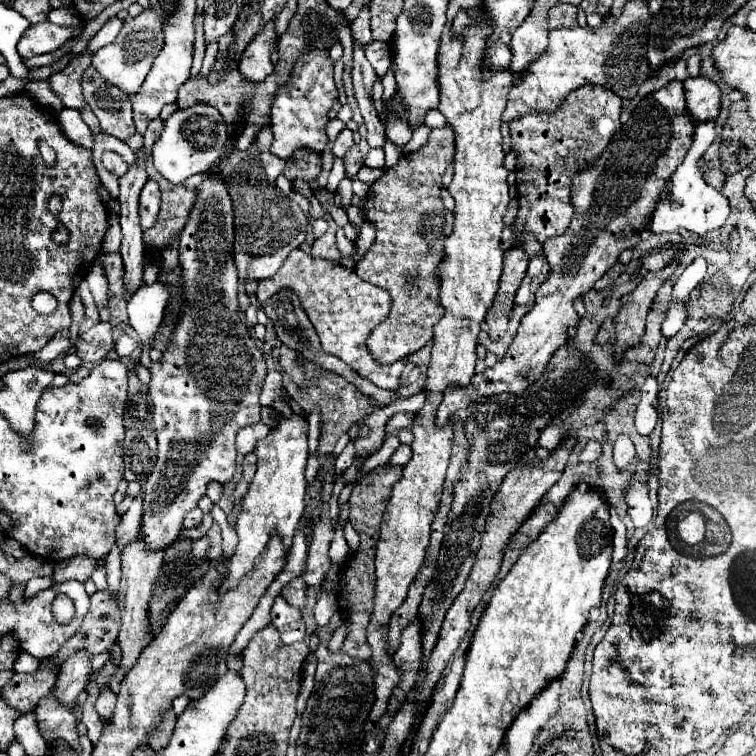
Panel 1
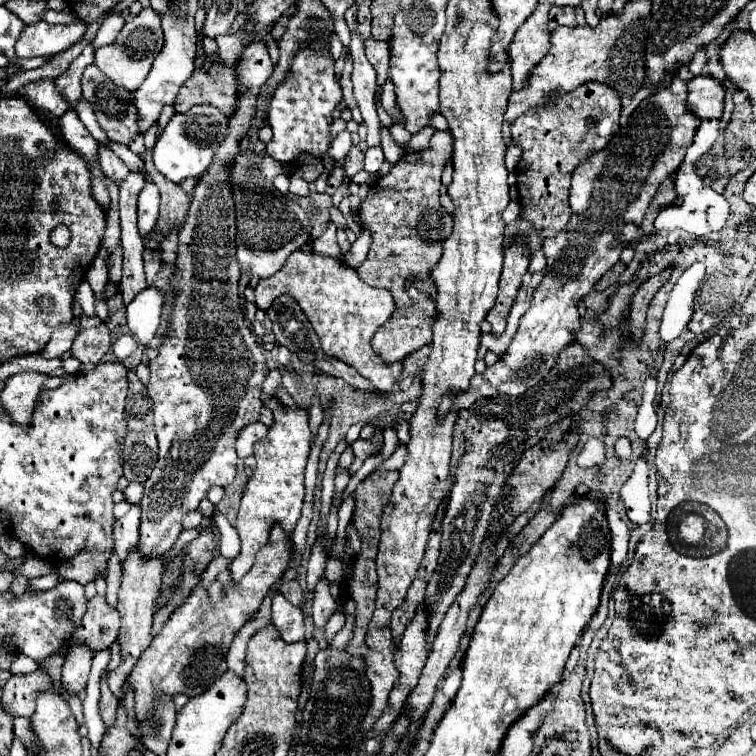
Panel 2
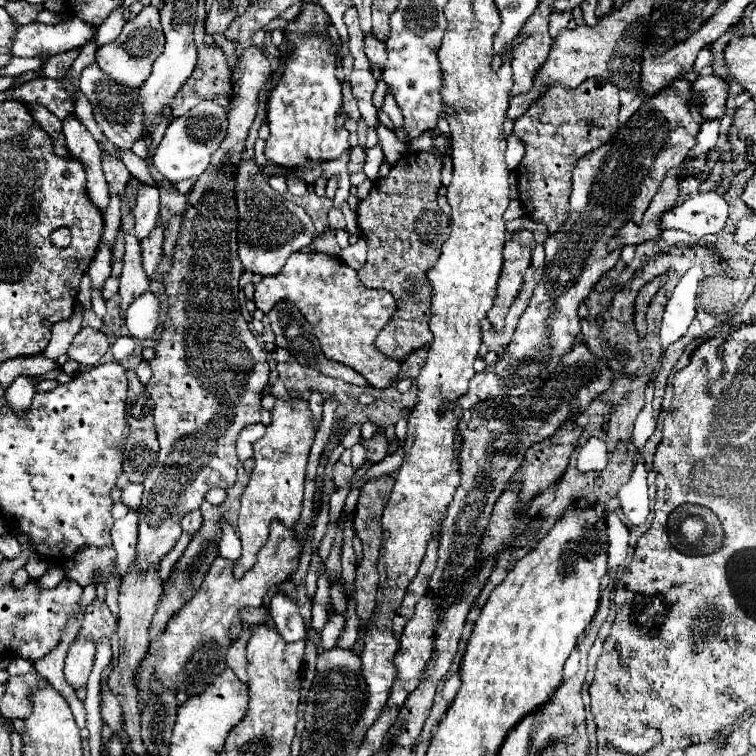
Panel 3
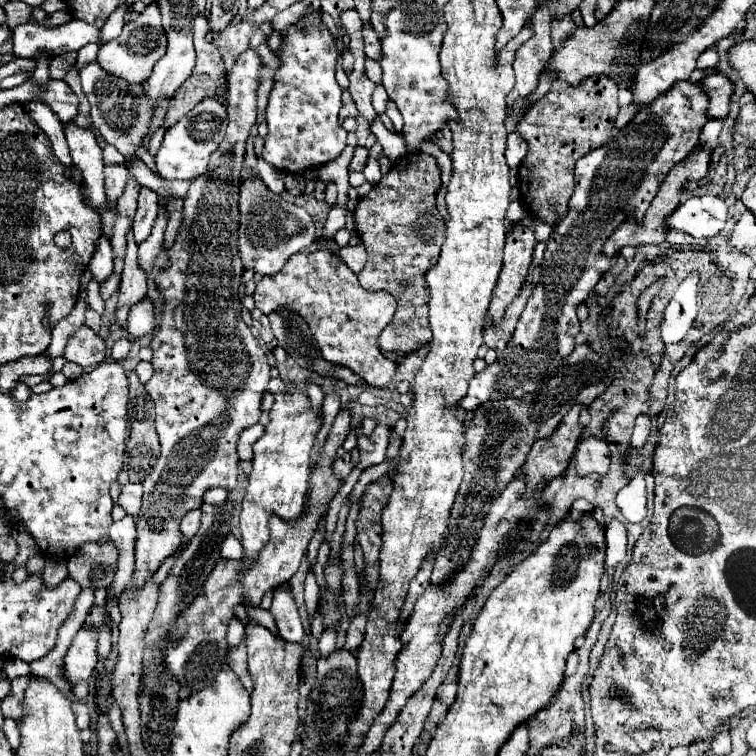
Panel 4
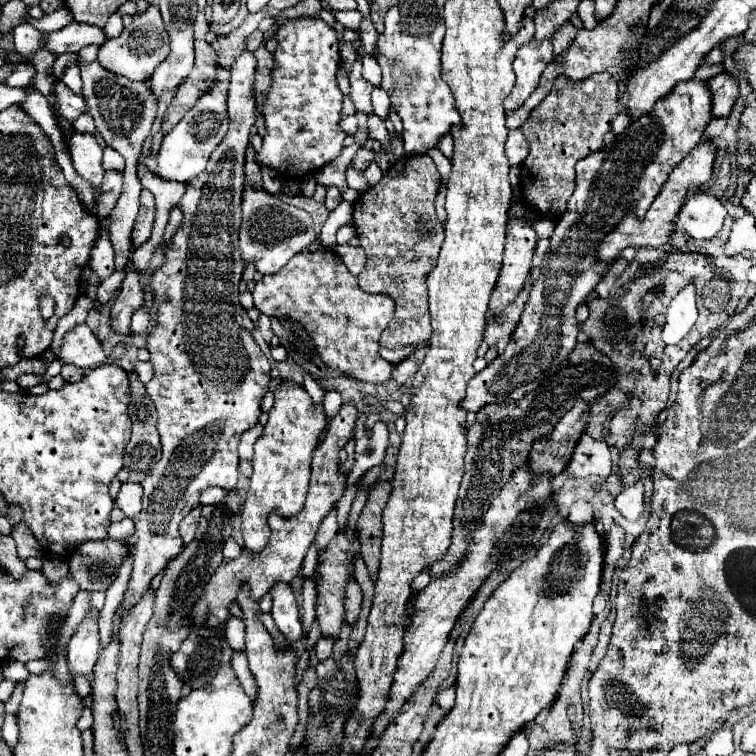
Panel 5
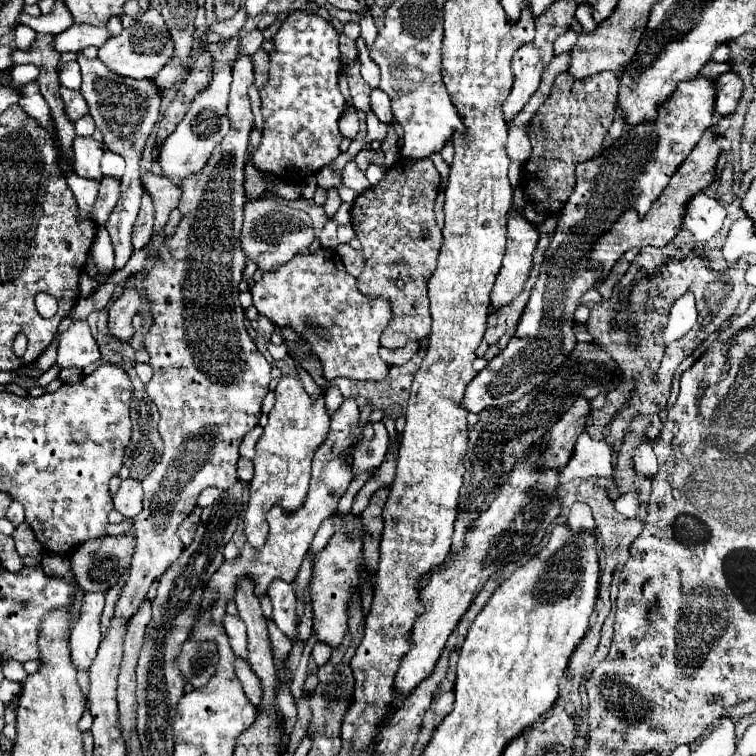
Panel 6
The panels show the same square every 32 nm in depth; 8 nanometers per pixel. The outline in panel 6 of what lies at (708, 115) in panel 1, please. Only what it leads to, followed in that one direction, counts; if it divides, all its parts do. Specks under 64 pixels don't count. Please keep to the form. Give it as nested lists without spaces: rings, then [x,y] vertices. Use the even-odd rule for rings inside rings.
[[[726,72],[716,78],[716,90],[718,90],[716,112],[720,116],[728,116],[736,110],[740,98],[742,98],[742,88],[744,88],[744,82],[734,72]]]

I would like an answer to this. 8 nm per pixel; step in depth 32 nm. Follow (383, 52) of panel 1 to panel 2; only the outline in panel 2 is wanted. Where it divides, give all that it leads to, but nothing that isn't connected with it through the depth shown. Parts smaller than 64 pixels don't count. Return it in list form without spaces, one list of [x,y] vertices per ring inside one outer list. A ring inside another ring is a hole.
[[[368,40],[366,56],[376,68],[377,85],[380,93],[382,93],[383,84],[386,80],[386,66],[388,66],[388,44],[386,42],[378,42],[378,40]]]

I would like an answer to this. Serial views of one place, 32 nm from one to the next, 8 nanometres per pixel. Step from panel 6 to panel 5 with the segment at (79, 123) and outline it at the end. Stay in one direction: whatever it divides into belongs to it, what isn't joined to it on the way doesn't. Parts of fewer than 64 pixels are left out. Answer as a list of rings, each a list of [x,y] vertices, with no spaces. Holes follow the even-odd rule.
[[[82,114],[76,122],[74,122],[74,128],[80,132],[80,134],[94,134],[96,128],[94,128],[94,120],[90,114]]]

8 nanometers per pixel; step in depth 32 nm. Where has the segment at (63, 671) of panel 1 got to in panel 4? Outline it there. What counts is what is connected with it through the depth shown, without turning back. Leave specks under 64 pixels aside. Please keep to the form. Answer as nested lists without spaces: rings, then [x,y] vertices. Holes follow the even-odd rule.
[[[84,624],[78,630],[78,634],[74,636],[68,648],[64,662],[66,662],[66,676],[72,684],[90,678],[98,662],[98,636],[94,632],[94,626],[88,630]]]

